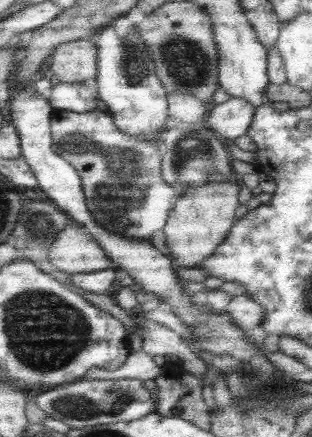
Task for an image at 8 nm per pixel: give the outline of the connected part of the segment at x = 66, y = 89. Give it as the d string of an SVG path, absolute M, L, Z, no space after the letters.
M61 82L54 87L50 100L55 109L84 114L98 110L100 96L94 95L86 83Z

